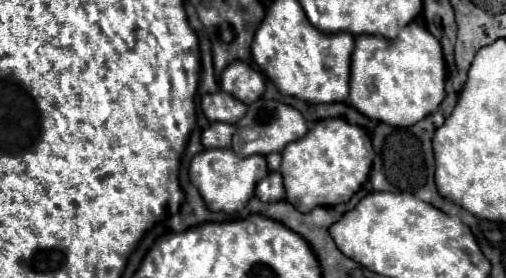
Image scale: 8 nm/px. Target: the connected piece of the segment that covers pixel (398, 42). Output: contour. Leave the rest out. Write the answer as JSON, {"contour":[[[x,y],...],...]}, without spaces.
{"contour":[[[410,22],[392,40],[372,34],[356,36],[350,76],[350,104],[364,116],[390,126],[412,126],[438,110],[440,102],[446,98],[444,80],[446,64],[442,58],[442,46],[438,46],[438,40],[426,30],[426,26]]]}

